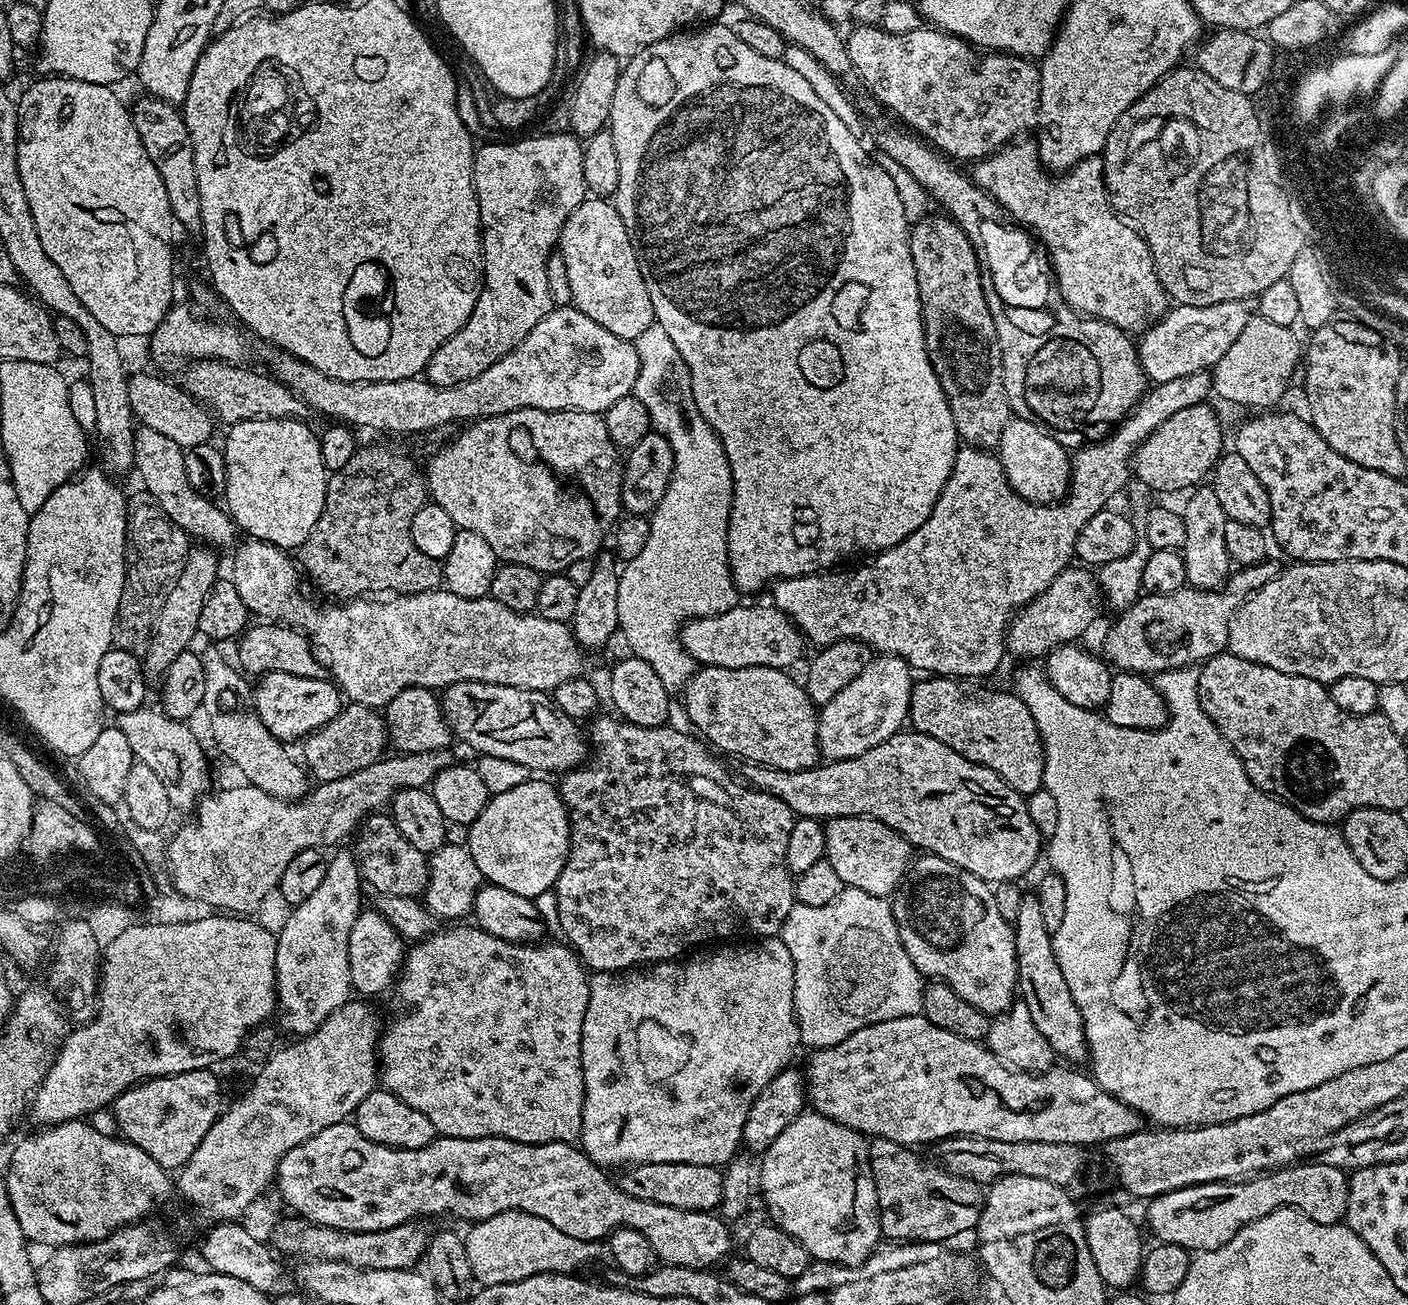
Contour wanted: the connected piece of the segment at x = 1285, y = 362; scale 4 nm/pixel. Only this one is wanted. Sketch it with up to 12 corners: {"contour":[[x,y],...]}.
{"contour":[[1254,318],[1211,369],[1220,400],[1274,405],[1302,356]]}

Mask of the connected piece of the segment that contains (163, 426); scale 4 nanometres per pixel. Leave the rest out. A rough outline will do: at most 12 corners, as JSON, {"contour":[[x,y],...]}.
{"contour":[[129,375],[133,417],[182,449],[213,439],[214,417],[179,383]]}

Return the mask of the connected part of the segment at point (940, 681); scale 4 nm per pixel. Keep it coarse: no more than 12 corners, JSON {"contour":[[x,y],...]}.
{"contour":[[917,679],[911,727],[994,770],[1043,788],[1044,740],[1012,690],[952,700]]}

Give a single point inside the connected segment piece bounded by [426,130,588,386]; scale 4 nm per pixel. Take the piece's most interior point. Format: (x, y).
(526, 190)

